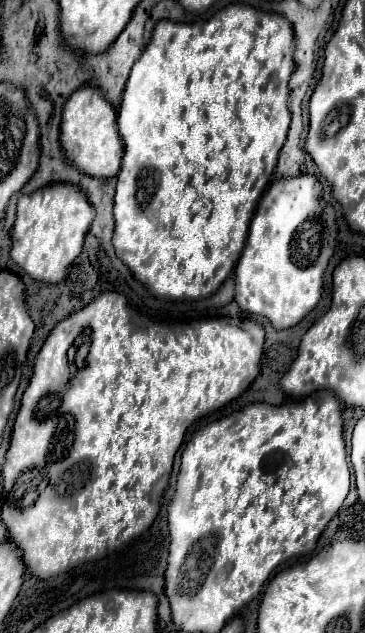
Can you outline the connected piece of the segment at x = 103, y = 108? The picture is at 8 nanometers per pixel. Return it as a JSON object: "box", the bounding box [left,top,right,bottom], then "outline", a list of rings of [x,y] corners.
{"box":[60,86,124,178],"outline":[[[94,86],[78,88],[64,104],[60,124],[60,144],[70,164],[94,178],[112,178],[120,170],[124,144],[116,128],[116,110],[104,100],[102,92]]]}

